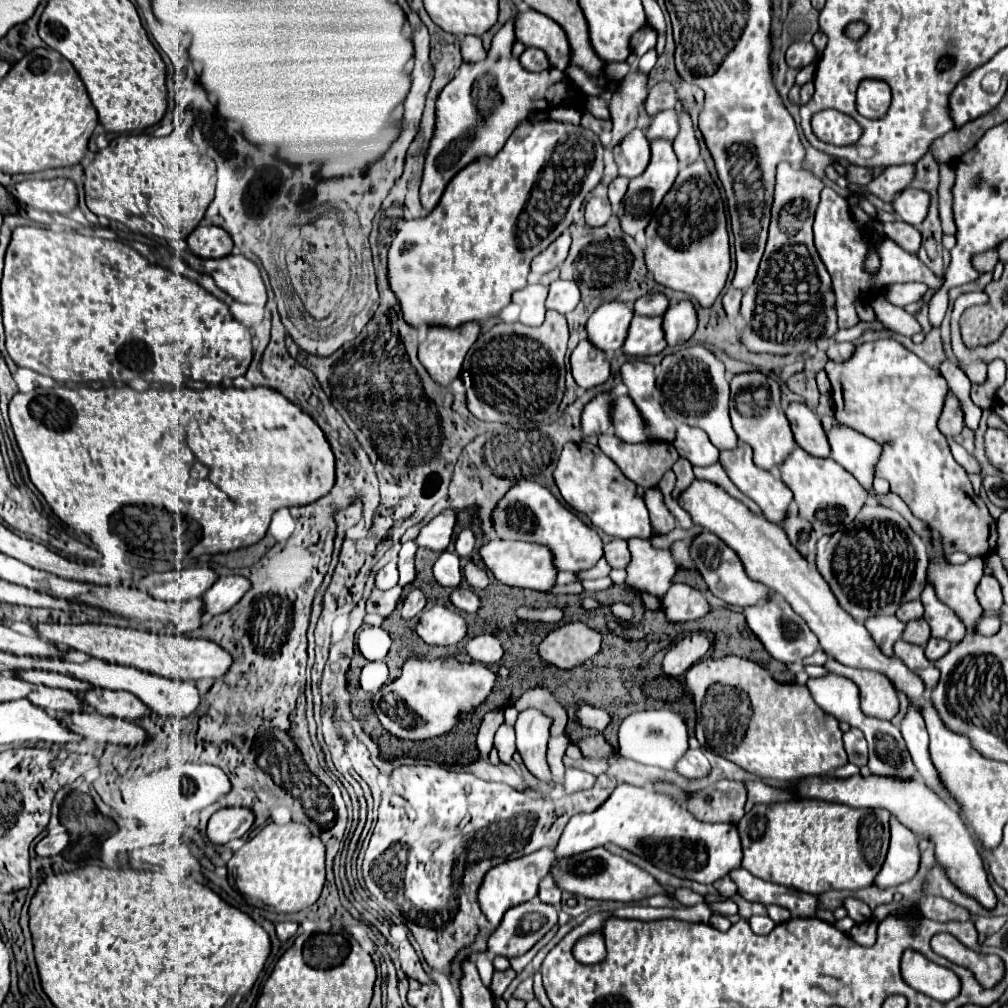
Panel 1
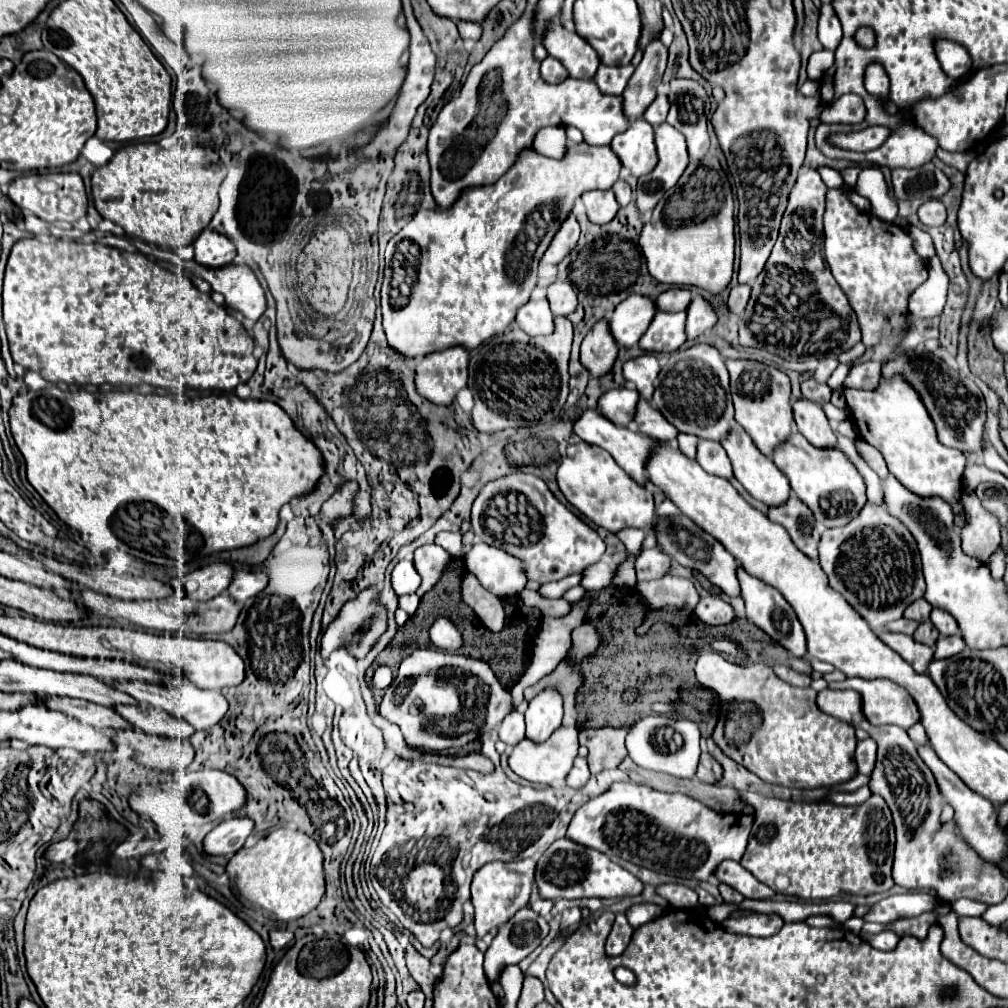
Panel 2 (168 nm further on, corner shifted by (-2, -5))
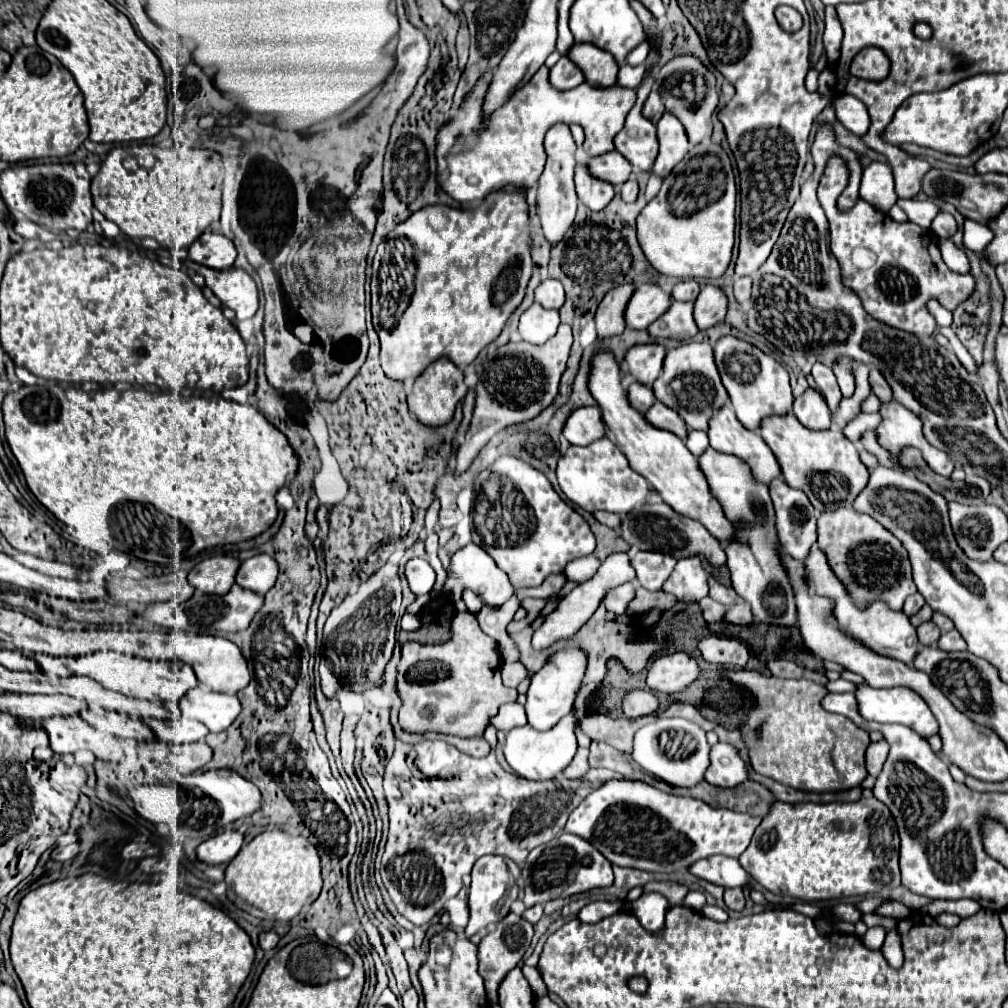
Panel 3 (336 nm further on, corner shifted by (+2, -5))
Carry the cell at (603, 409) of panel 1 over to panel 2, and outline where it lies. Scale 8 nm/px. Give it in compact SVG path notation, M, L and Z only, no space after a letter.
M612 389L600 397L600 411L606 419L610 419L616 425L626 427L634 415L640 395L636 389Z

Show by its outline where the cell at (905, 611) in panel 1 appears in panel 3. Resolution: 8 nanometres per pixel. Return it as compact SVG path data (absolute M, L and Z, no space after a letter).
M914 593L912 597L908 597L906 599L906 603L904 603L904 613L910 617L910 615L914 615L914 613L918 613L922 607L924 607L924 597L920 597L920 593Z

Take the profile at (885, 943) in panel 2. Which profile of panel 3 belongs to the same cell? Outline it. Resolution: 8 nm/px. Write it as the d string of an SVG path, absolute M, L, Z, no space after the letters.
M892 929L886 935L886 941L882 945L882 953L884 953L886 961L892 967L900 967L902 965L902 945L900 945L900 937L898 937L898 931L896 929Z

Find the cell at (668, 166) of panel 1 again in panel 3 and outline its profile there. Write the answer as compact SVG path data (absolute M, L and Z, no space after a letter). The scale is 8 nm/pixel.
M664 113L662 119L656 125L658 129L658 143L660 143L660 153L656 157L656 163L652 167L652 175L658 177L668 177L672 173L672 169L684 159L684 155L688 153L688 139L684 133L684 127L680 125L680 121L676 117L672 117L670 113Z

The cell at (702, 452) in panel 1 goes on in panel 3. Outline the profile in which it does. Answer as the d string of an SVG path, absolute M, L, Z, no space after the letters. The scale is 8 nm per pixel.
M708 447L698 457L702 473L708 477L710 489L718 501L724 505L726 517L730 521L744 521L742 531L738 533L736 541L728 543L728 569L734 591L752 607L754 623L770 623L780 627L794 627L796 625L796 605L794 593L784 573L784 567L778 559L778 537L774 529L774 509L768 495L768 487L754 481L750 469L740 461L726 453L720 453Z

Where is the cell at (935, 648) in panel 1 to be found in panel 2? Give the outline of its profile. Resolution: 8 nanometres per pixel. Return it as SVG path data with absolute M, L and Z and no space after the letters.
M952 635L952 637L940 637L936 641L936 651L934 651L934 657L936 659L946 659L946 657L952 657L956 653L960 653L964 649L964 639L962 635Z

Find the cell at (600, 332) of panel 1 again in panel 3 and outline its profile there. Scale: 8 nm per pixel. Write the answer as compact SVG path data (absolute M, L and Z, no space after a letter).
M638 285L632 293L626 311L624 321L630 329L646 329L650 323L654 323L672 303L672 297L664 293L658 285Z

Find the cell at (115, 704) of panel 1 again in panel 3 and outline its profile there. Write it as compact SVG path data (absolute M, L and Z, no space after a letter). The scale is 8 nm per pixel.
M142 719L152 731L156 731L156 737L160 733L160 739L170 741L170 743L192 743L192 741L200 741L208 735L208 729L198 723L198 721L188 721L188 719L180 719L180 721L170 721L164 727L164 721L156 721L156 719Z

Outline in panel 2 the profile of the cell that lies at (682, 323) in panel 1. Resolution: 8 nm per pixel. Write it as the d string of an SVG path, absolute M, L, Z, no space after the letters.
M696 295L688 307L688 319L686 319L686 333L688 339L698 339L702 333L706 333L708 329L712 329L716 325L718 317L714 307L702 297Z

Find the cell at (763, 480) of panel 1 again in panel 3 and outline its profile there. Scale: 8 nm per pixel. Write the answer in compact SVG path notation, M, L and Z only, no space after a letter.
M726 405L724 409L720 409L720 413L716 417L712 417L710 429L708 429L708 437L710 437L710 447L718 449L720 453L728 453L728 455L734 455L734 457L742 459L750 467L750 471L752 471L752 475L756 477L758 483L770 485L772 479L780 477L782 471L780 471L780 465L778 465L774 453L766 447L766 443L760 437L760 433L752 433L752 431L744 429L744 425L740 425L740 421L732 413L730 405Z

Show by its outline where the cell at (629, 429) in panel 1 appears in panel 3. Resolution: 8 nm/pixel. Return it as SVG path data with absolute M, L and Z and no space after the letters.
M654 401L652 409L648 409L644 413L644 417L654 427L664 429L664 431L670 431L670 433L676 433L682 441L686 439L686 425L684 425L684 421L680 421L680 417L678 417L676 411L668 409L666 405L660 405L660 401Z

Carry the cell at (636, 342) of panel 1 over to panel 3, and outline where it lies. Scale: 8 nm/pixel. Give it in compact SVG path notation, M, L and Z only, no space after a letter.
M672 301L668 311L648 327L648 333L652 337L664 337L664 339L680 341L680 343L690 343L692 337L698 333L694 317L692 317L692 303Z

